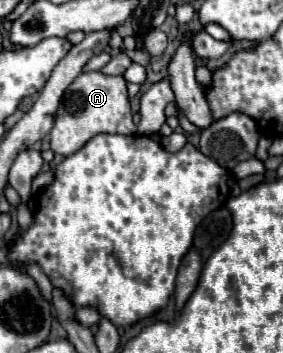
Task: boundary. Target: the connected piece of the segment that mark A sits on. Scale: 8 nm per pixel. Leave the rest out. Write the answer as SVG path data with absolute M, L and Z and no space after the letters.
M100 70L78 74L76 80L66 88L62 104L58 106L50 132L50 146L56 154L70 156L98 134L136 134L130 112L128 88L122 74L108 76Z

